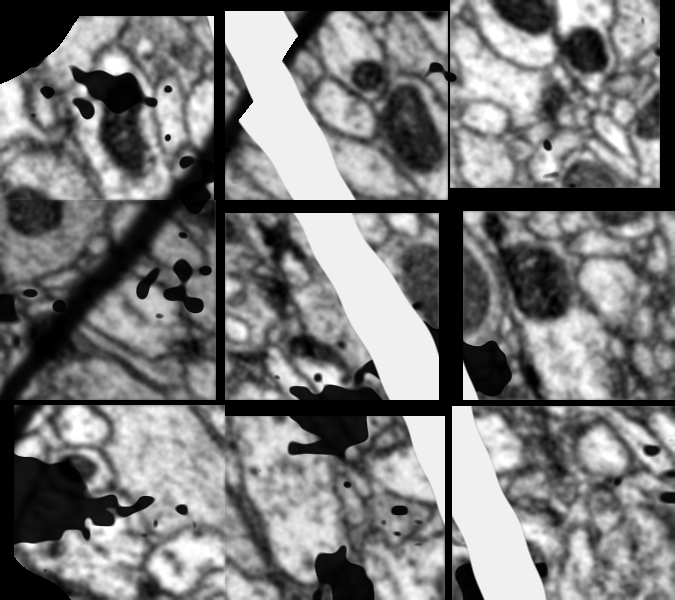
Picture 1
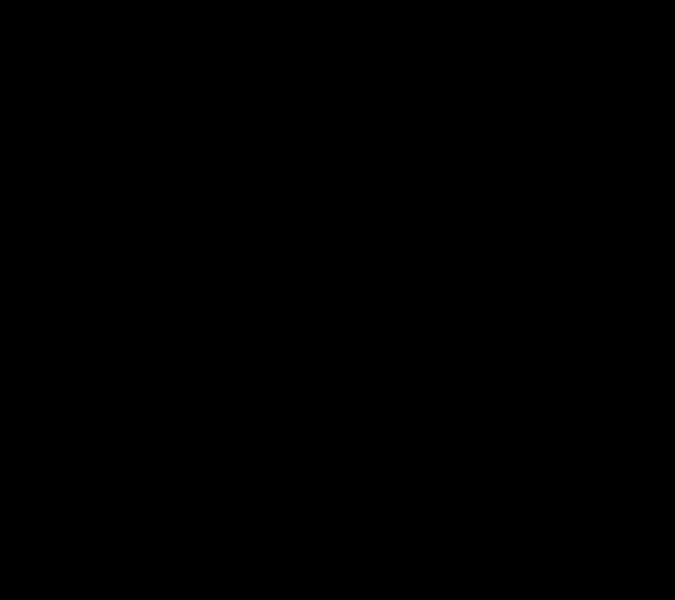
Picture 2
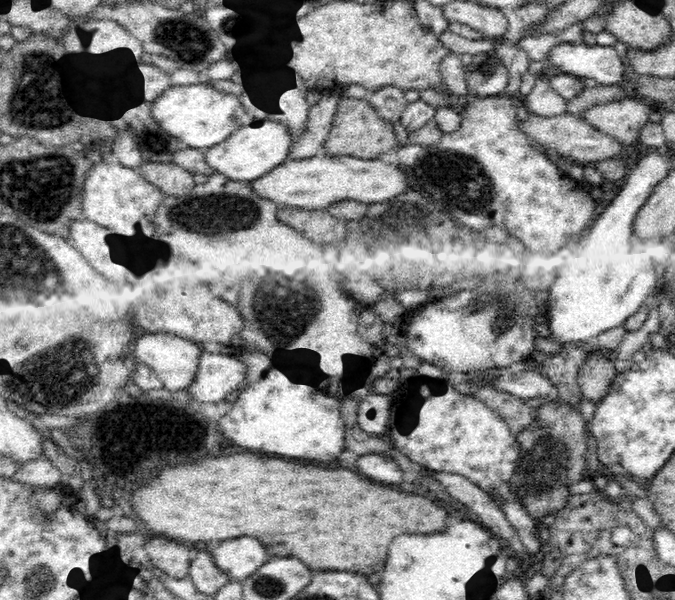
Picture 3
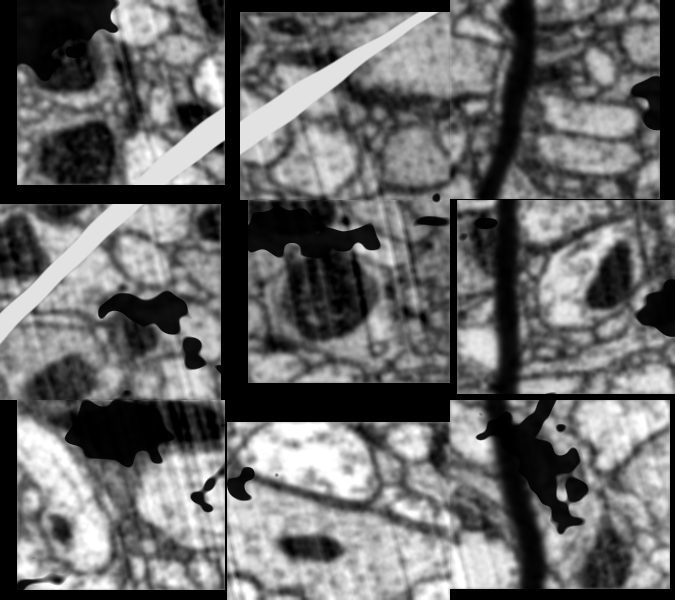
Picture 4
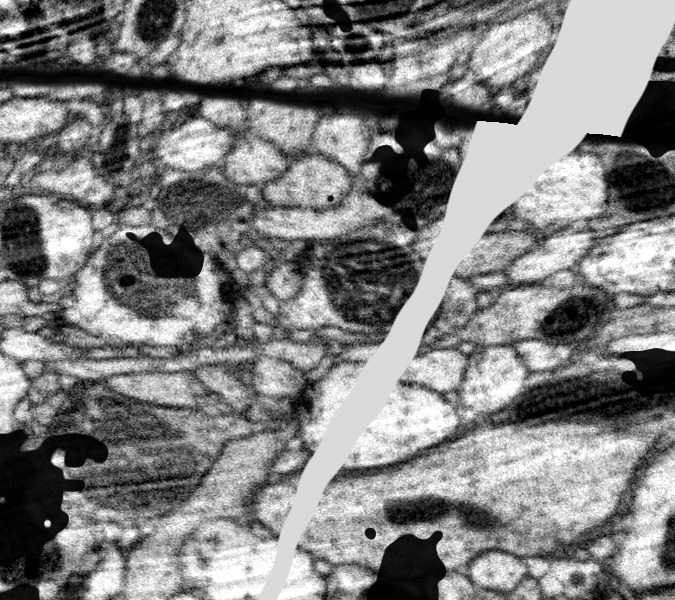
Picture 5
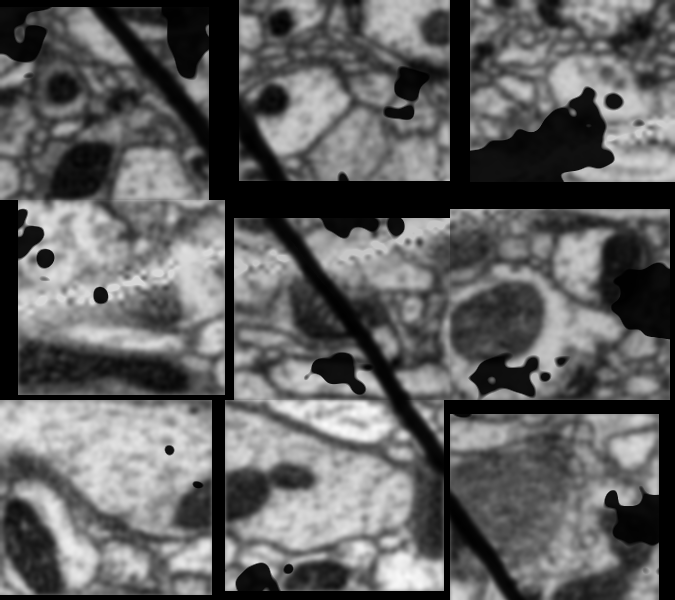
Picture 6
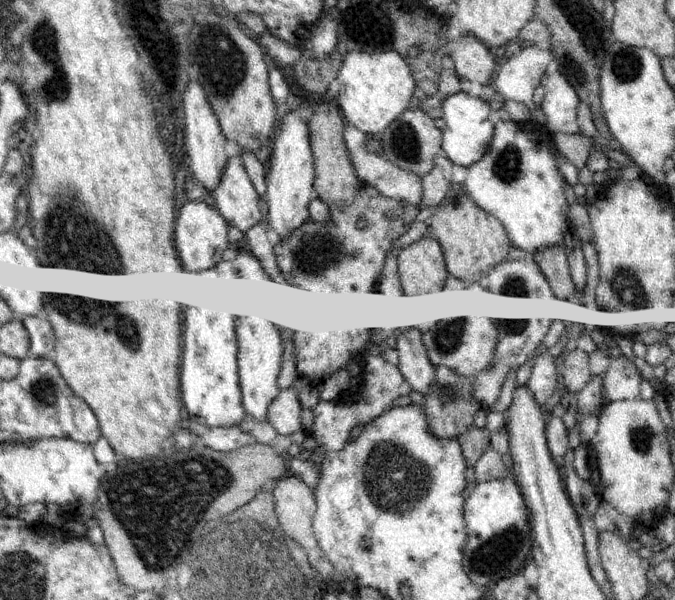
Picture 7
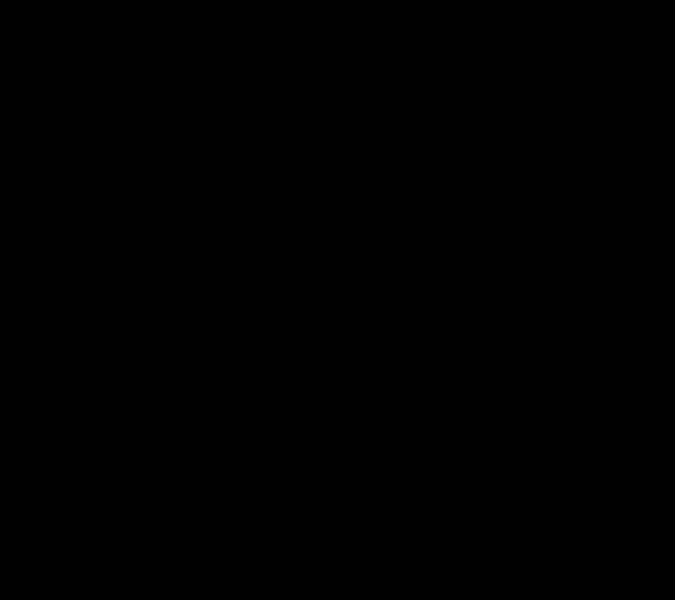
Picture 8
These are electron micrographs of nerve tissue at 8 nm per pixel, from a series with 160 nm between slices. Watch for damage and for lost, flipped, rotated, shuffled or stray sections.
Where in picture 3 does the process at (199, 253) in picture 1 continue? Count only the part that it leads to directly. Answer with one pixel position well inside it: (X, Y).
(196, 317)

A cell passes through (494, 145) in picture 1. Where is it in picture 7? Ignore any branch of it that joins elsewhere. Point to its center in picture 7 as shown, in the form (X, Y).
(471, 242)

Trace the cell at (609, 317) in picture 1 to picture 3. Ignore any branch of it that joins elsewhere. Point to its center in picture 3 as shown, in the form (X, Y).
(571, 137)

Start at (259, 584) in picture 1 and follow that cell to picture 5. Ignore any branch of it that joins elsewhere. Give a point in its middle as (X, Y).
(251, 581)

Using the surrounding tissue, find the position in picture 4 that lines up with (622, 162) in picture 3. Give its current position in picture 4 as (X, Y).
(609, 170)

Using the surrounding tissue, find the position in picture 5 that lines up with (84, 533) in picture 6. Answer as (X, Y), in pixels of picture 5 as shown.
(618, 550)

